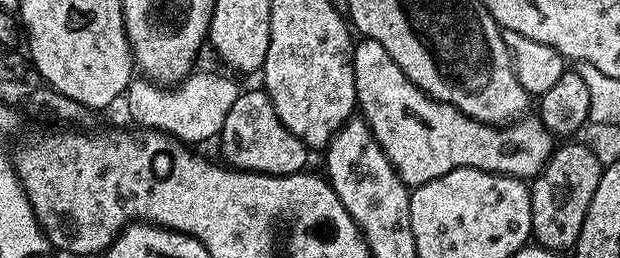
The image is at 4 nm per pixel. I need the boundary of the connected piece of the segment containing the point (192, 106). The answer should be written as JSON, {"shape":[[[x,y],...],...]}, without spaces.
{"shape":[[[201,71],[192,72],[174,89],[162,89],[145,77],[134,78],[125,92],[125,104],[135,124],[143,129],[164,131],[188,145],[216,138],[241,89],[223,75]]]}

